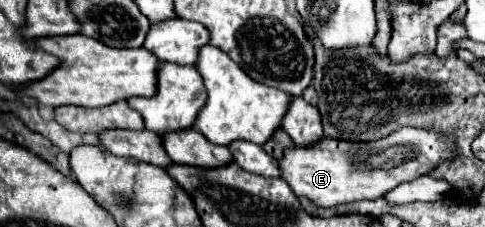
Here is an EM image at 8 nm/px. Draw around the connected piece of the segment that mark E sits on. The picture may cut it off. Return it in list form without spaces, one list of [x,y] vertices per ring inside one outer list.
[[[404,127],[384,139],[370,143],[322,137],[306,147],[294,145],[284,149],[282,159],[278,159],[278,169],[280,177],[290,185],[296,197],[306,197],[318,207],[334,207],[360,199],[378,199],[396,185],[412,181],[452,157],[452,139],[446,139],[434,131]]]

